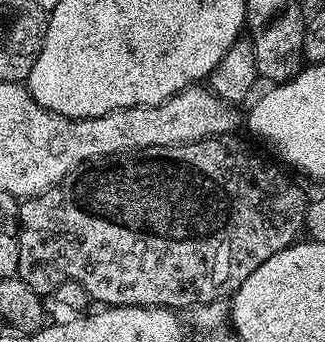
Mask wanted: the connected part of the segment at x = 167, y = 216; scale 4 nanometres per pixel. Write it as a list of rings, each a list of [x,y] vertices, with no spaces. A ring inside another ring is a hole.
[[[231,132],[220,134],[217,138],[205,138],[199,142],[182,142],[179,146],[157,146],[147,150],[135,150],[129,154],[113,154],[69,170],[64,180],[60,180],[57,186],[48,188],[35,198],[25,199],[19,205],[17,278],[24,284],[28,284],[28,288],[32,288],[32,292],[40,296],[53,295],[65,281],[76,281],[87,289],[89,297],[95,303],[102,302],[98,304],[106,308],[111,306],[197,308],[233,295],[235,290],[242,287],[244,280],[248,280],[248,276],[252,276],[252,272],[256,272],[256,268],[264,264],[264,260],[276,256],[276,252],[299,241],[306,224],[308,205],[305,192],[285,174],[287,171],[281,165],[273,166],[268,159],[261,158],[244,139],[237,138],[238,136],[237,133]]]

